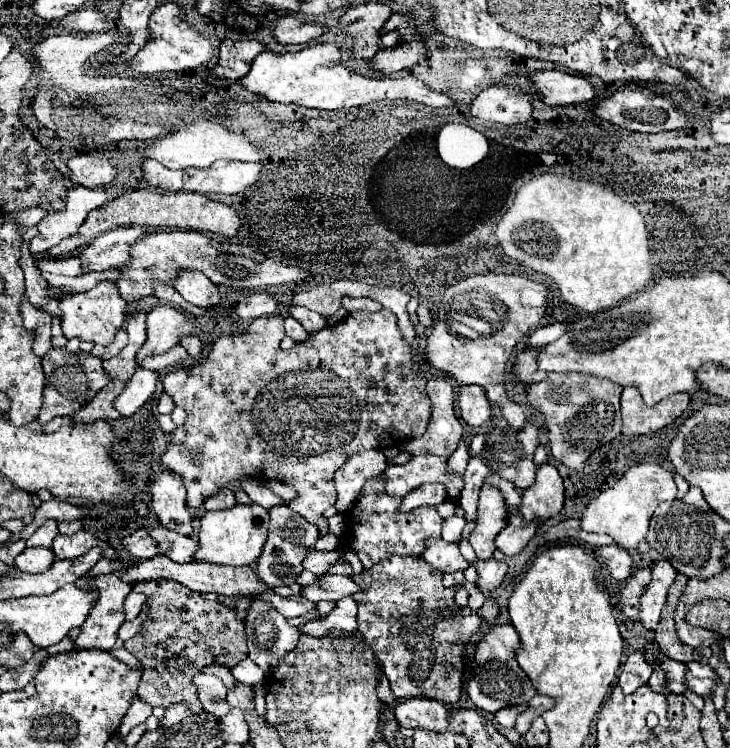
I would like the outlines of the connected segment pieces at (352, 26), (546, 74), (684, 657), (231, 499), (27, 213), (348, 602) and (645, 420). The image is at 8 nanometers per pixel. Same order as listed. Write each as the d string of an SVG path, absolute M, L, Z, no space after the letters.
M367 2L367 4L361 4L361 6L355 6L355 8L349 8L339 24L341 24L341 30L353 38L353 56L355 58L373 58L375 52L379 52L381 48L369 48L365 46L365 38L371 36L371 34L377 34L383 24L389 20L391 16L391 8L383 2Z
M543 70L531 76L537 92L543 96L541 100L549 106L565 106L565 104L583 104L591 102L597 96L597 90L589 80L581 76L573 76L559 70Z
M683 574L677 576L675 584L669 588L667 594L667 604L663 608L659 626L655 628L655 642L659 646L659 650L663 654L667 654L667 658L673 658L677 662L689 664L693 660L693 648L691 646L683 646L683 642L677 638L677 630L675 630L675 622L673 622L673 614L675 614L675 606L677 606L677 598L683 594L683 588L687 586L687 578Z
M221 488L215 496L205 500L207 510L223 510L223 508L229 508L233 504L235 504L235 496L233 496L233 492L229 488Z
M31 206L31 208L23 210L23 212L15 212L13 216L15 216L15 220L17 220L23 228L33 228L33 226L37 226L37 224L43 220L43 216L47 216L47 210L39 208L39 206L35 206L35 208Z
M353 598L339 600L335 610L329 616L321 618L319 622L309 622L305 626L299 626L299 630L311 636L325 636L331 630L355 632L357 630L357 604Z
M629 386L621 394L621 416L623 416L623 434L653 434L669 426L679 418L691 402L691 396L681 392L673 400L661 400L657 406L645 406L639 390Z

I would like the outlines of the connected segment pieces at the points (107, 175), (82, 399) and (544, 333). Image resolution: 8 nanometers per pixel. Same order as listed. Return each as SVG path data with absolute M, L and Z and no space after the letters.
M91 154L75 156L67 162L71 170L71 180L75 184L95 188L95 186L107 186L117 178L117 168L107 160Z
M53 348L47 356L43 356L45 370L45 390L43 390L43 406L37 416L37 422L47 424L55 416L71 416L75 410L81 410L107 382L111 382L109 374L103 370L103 360L89 352L67 352L65 348Z
M557 322L557 324L551 324L551 326L539 328L529 336L529 346L531 348L543 348L543 346L551 344L559 336L563 336L569 326L571 326L571 322Z

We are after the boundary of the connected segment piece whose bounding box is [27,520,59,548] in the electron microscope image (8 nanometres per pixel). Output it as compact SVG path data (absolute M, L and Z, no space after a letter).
M47 520L29 540L27 540L27 546L45 546L45 548L51 548L51 542L53 538L57 536L57 522L55 520Z

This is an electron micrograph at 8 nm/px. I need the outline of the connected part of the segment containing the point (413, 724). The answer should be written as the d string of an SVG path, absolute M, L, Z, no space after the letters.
M407 698L395 706L395 718L403 728L443 732L449 726L449 708L427 698Z

